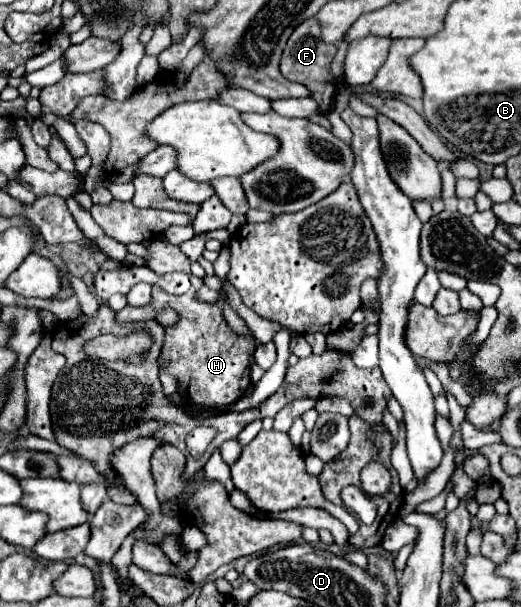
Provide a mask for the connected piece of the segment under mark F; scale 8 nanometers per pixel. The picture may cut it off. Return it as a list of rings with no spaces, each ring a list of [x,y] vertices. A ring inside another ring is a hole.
[[[310,18],[308,22],[302,22],[292,32],[292,36],[286,44],[286,50],[282,54],[282,64],[280,64],[282,76],[290,82],[304,84],[310,90],[310,98],[316,100],[316,104],[324,112],[328,112],[328,108],[332,104],[332,98],[334,98],[334,92],[336,92],[336,82],[334,82],[334,76],[330,74],[330,62],[332,62],[334,54],[336,54],[336,46],[322,42],[318,22],[314,18]]]

